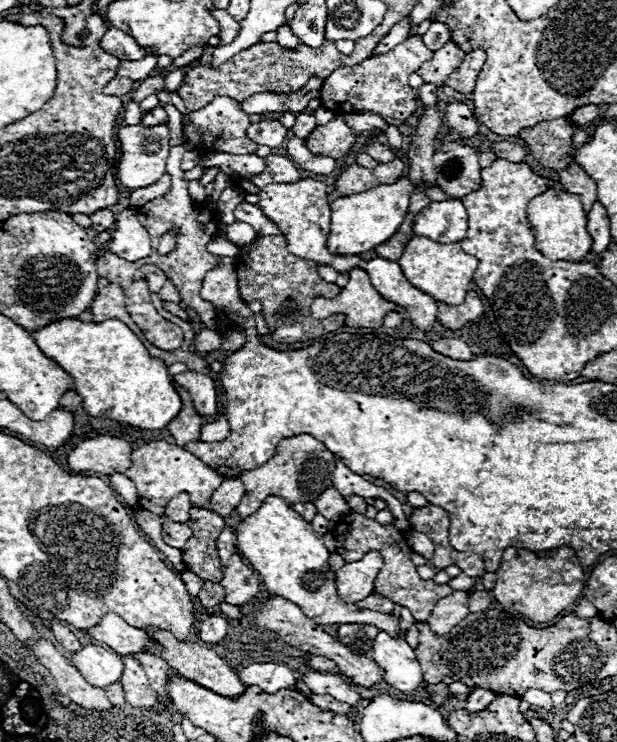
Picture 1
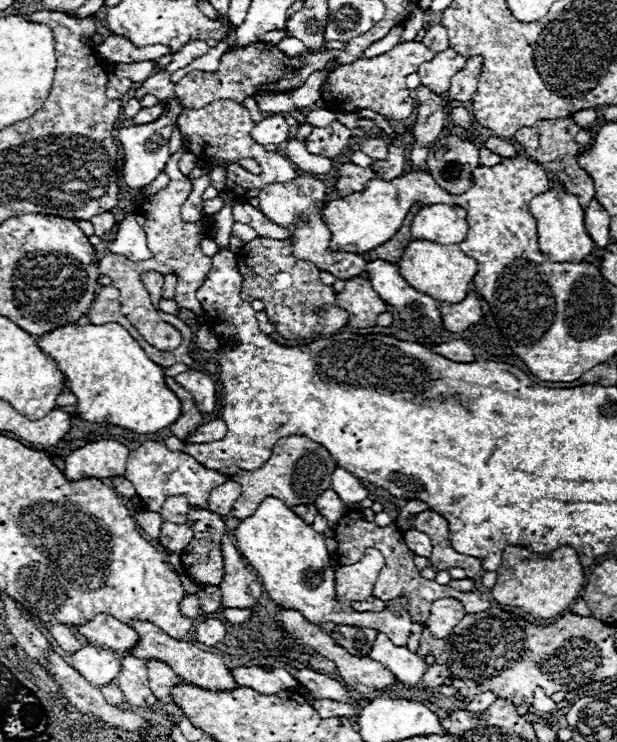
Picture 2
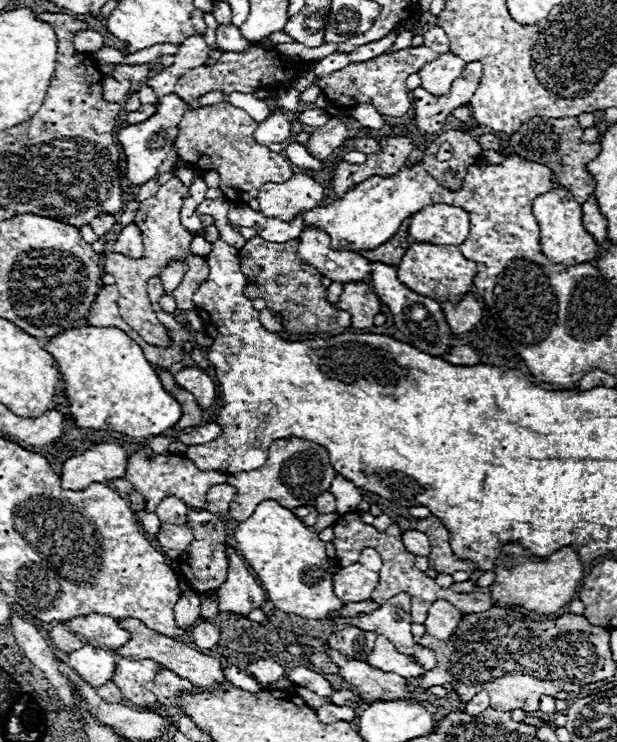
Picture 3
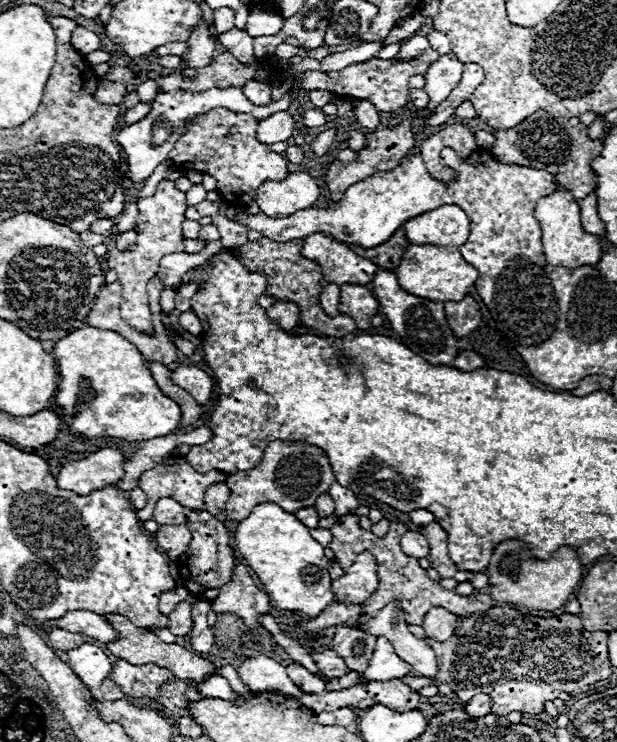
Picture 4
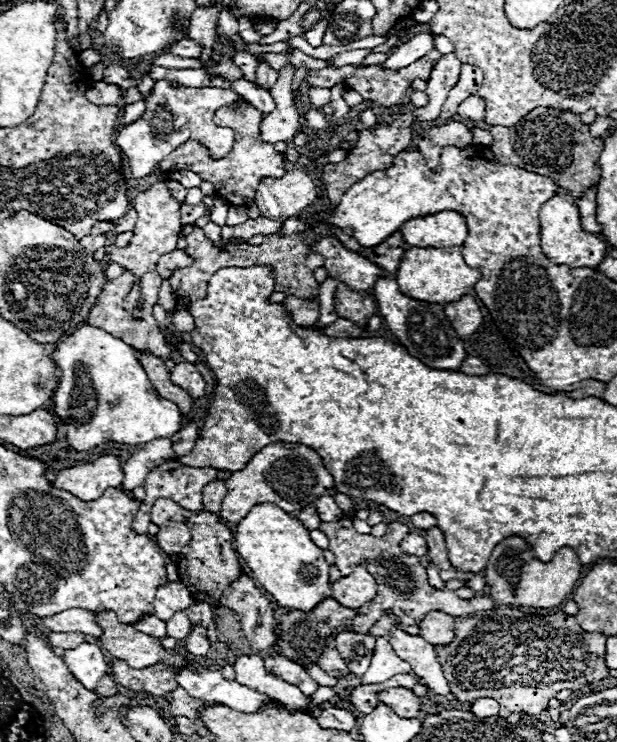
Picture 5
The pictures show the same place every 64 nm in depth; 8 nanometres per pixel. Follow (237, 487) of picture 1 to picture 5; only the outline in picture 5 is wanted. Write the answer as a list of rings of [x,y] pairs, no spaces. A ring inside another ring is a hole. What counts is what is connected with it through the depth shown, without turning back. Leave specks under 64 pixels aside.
[[[214,480],[212,484],[206,484],[204,492],[202,492],[204,510],[208,510],[212,514],[220,514],[220,504],[222,504],[224,496],[226,496],[224,480]]]

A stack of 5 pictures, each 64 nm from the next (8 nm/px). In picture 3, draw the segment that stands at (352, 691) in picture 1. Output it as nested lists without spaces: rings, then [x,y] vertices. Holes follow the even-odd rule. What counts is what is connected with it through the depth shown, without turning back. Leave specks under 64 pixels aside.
[[[306,666],[290,668],[290,680],[292,680],[296,686],[304,686],[304,688],[316,692],[318,696],[328,696],[330,692],[334,692],[334,688],[330,686],[328,680],[324,680],[320,674],[312,672],[312,670],[306,668]]]

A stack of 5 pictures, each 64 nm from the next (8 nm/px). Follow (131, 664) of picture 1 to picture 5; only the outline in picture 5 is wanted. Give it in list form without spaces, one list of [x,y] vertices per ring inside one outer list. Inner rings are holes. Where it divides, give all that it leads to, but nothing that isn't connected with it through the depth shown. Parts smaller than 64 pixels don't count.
[[[114,660],[112,666],[112,678],[132,692],[146,692],[152,696],[166,696],[172,692],[172,688],[178,688],[174,674],[164,664],[152,664],[144,668],[130,668],[122,660]]]

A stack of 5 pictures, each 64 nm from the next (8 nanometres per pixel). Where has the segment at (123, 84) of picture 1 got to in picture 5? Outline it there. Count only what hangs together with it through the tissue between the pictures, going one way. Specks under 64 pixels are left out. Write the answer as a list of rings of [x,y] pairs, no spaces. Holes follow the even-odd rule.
[[[94,82],[86,92],[86,98],[98,106],[118,104],[120,96],[122,96],[122,90],[116,84],[106,84],[106,82]]]

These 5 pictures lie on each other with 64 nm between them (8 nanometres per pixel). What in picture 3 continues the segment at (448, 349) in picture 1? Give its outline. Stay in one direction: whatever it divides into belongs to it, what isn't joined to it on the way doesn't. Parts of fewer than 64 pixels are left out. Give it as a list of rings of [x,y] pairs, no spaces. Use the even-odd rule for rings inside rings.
[[[456,346],[446,354],[446,360],[456,366],[476,366],[480,364],[478,354],[470,346]]]

